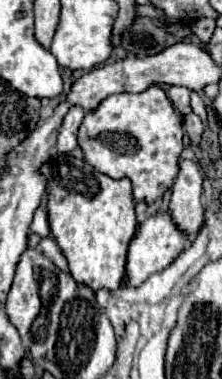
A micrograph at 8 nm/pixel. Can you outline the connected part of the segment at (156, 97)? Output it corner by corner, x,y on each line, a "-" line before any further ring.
157,85
149,87
143,93
119,93
109,95
99,103
99,107
93,113
87,113
81,127
79,127
79,147
83,149
85,161
93,165
97,171
109,177
127,177
133,183
133,197
135,201
147,201
153,203
155,199
163,197
163,193
173,185
173,179
177,175
177,161
183,151
183,129
181,121
167,99
165,91

